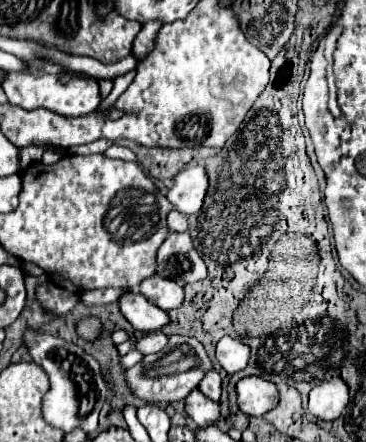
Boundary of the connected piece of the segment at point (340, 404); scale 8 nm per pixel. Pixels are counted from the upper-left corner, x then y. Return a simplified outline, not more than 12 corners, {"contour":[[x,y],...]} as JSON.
{"contour":[[341,377],[309,393],[309,413],[335,421],[349,403]]}

